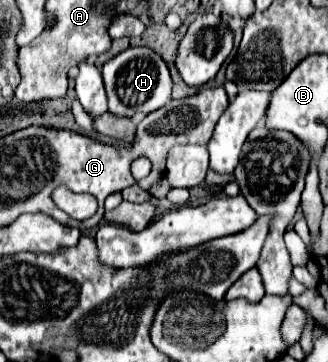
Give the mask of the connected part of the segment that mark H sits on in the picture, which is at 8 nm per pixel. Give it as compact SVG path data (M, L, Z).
M130 47L114 59L110 59L108 63L104 63L102 79L108 97L108 113L118 117L134 117L136 113L148 115L170 101L170 71L162 57L148 47Z

